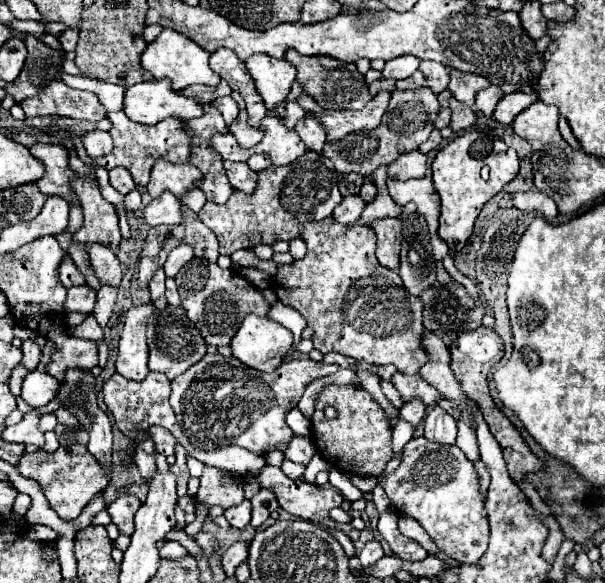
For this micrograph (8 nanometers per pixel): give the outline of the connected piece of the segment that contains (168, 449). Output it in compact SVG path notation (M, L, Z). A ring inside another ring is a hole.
M154 426L154 428L148 428L148 436L154 440L154 446L160 454L164 456L172 456L174 454L174 444L176 444L176 438L162 426Z

